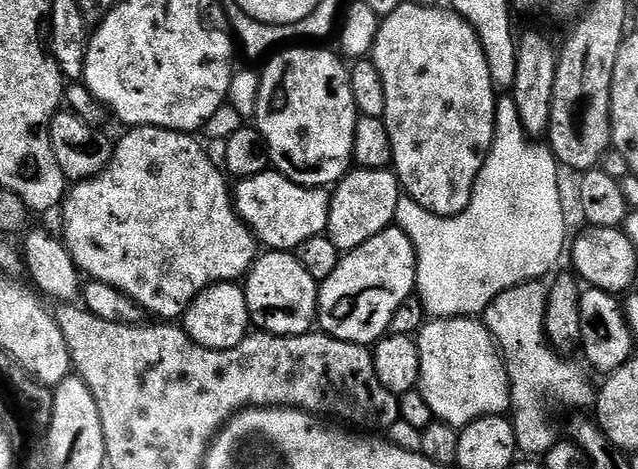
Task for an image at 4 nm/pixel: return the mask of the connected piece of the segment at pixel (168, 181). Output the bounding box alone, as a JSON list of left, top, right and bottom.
[61,126,257,320]

